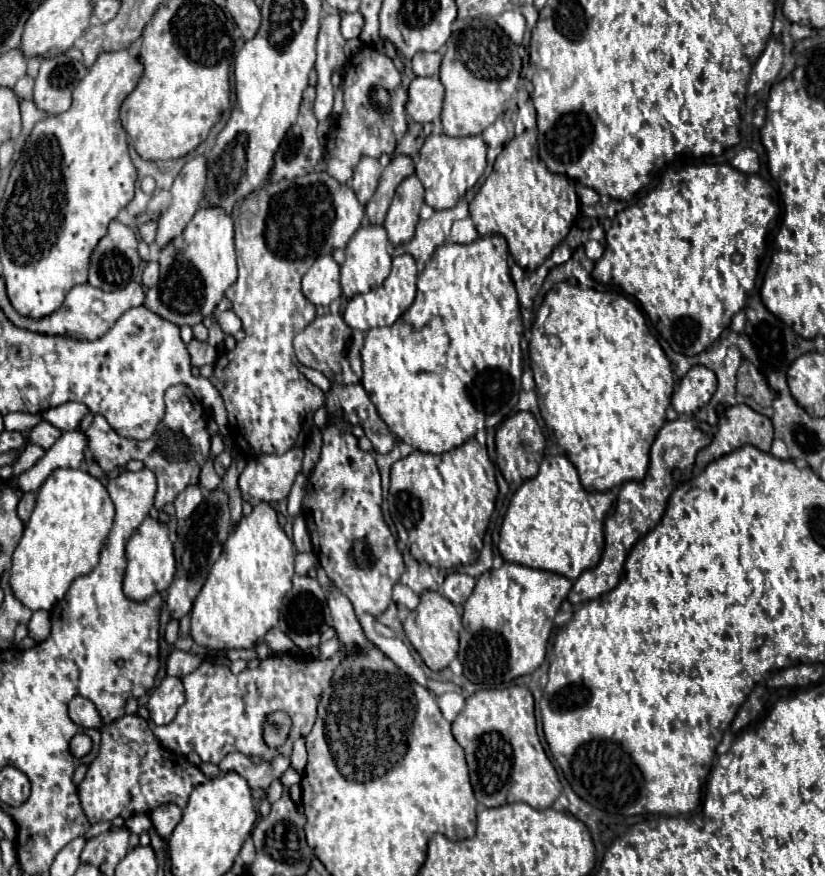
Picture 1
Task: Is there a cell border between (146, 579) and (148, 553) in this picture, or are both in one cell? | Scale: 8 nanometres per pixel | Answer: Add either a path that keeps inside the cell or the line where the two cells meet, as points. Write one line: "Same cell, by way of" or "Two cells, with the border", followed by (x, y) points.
Same cell, by way of (146, 578)

